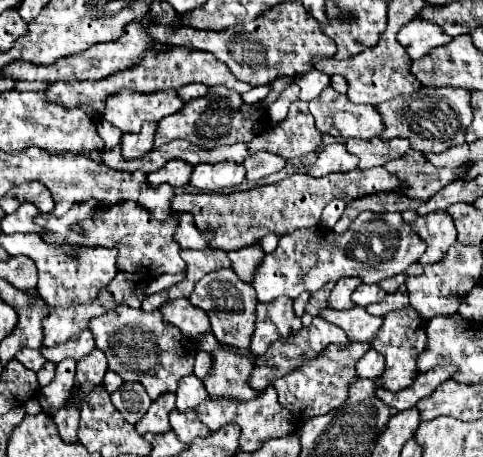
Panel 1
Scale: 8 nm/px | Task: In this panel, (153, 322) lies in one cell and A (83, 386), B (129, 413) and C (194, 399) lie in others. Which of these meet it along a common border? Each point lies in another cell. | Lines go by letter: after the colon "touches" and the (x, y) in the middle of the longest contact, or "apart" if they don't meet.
A: touches (104, 355)
B: touches (143, 387)
C: touches (182, 379)

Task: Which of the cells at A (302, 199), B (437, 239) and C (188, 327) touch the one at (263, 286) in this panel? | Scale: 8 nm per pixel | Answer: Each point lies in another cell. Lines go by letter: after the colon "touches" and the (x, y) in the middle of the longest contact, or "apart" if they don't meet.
A: touches (299, 229)
B: touches (415, 232)
C: apart

